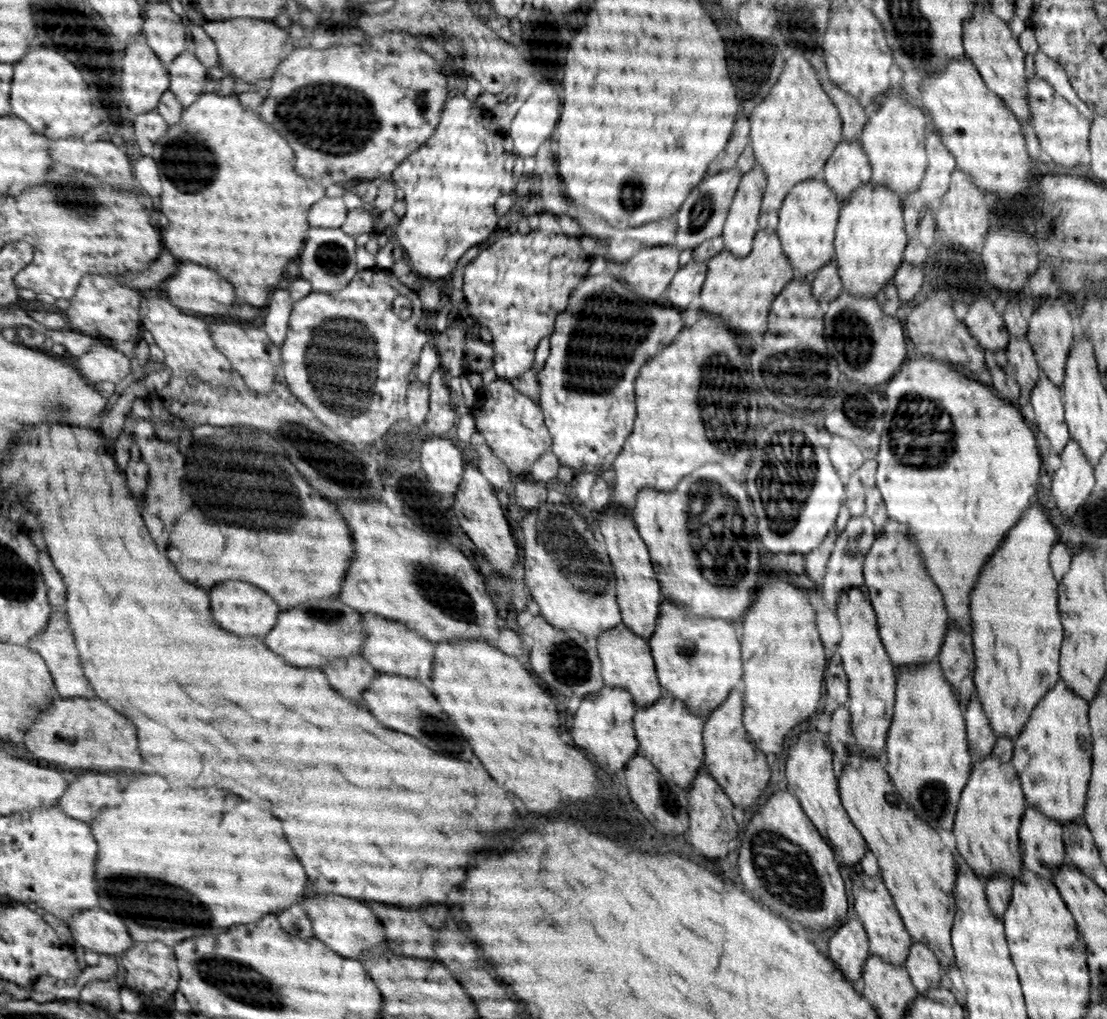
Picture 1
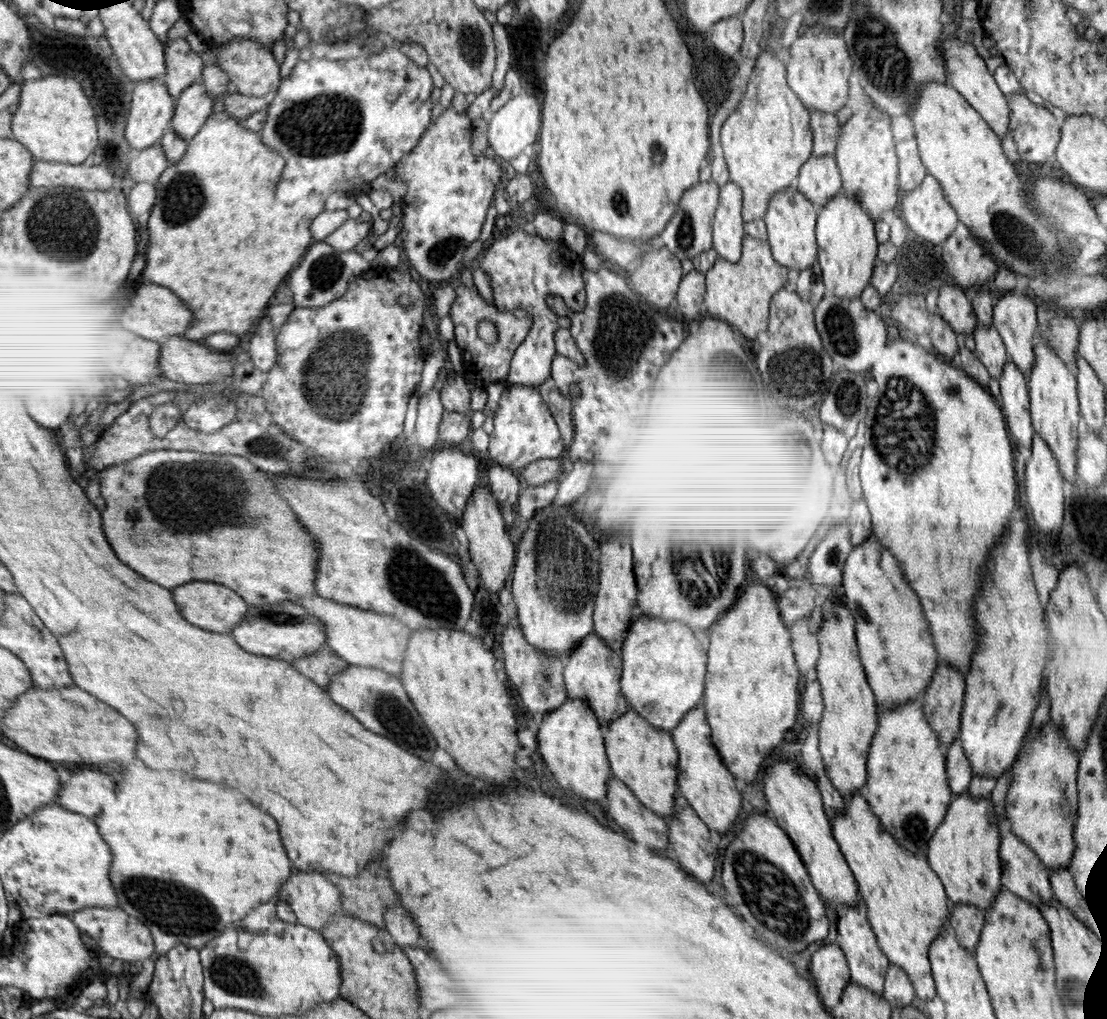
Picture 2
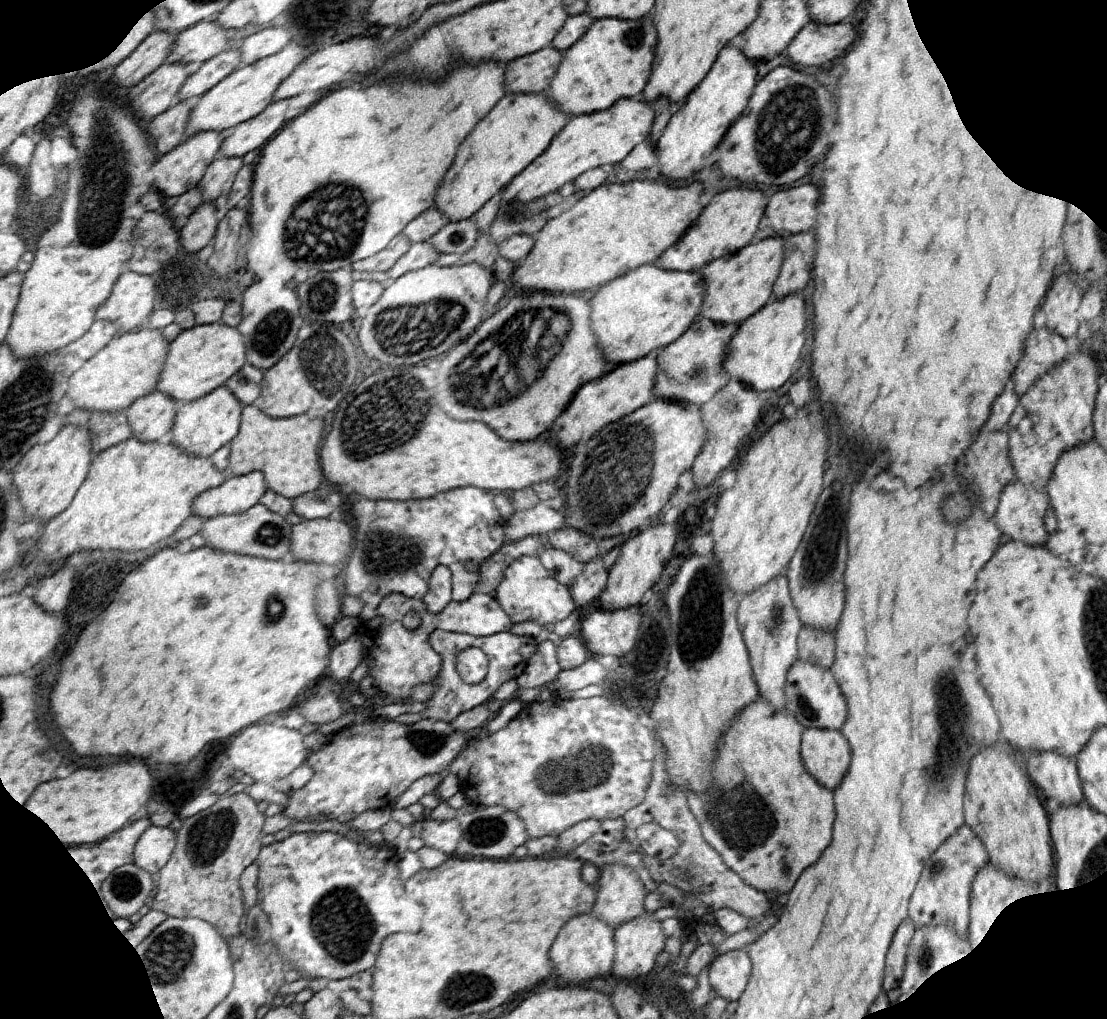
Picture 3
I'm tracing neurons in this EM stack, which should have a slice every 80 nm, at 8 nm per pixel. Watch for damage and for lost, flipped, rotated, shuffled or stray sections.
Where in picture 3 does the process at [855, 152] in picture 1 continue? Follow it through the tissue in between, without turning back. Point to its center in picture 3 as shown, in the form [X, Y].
[151, 416]

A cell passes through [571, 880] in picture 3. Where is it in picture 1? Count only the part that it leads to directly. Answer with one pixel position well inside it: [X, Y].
[236, 206]

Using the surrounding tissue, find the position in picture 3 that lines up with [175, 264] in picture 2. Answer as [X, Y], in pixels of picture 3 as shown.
[525, 953]

